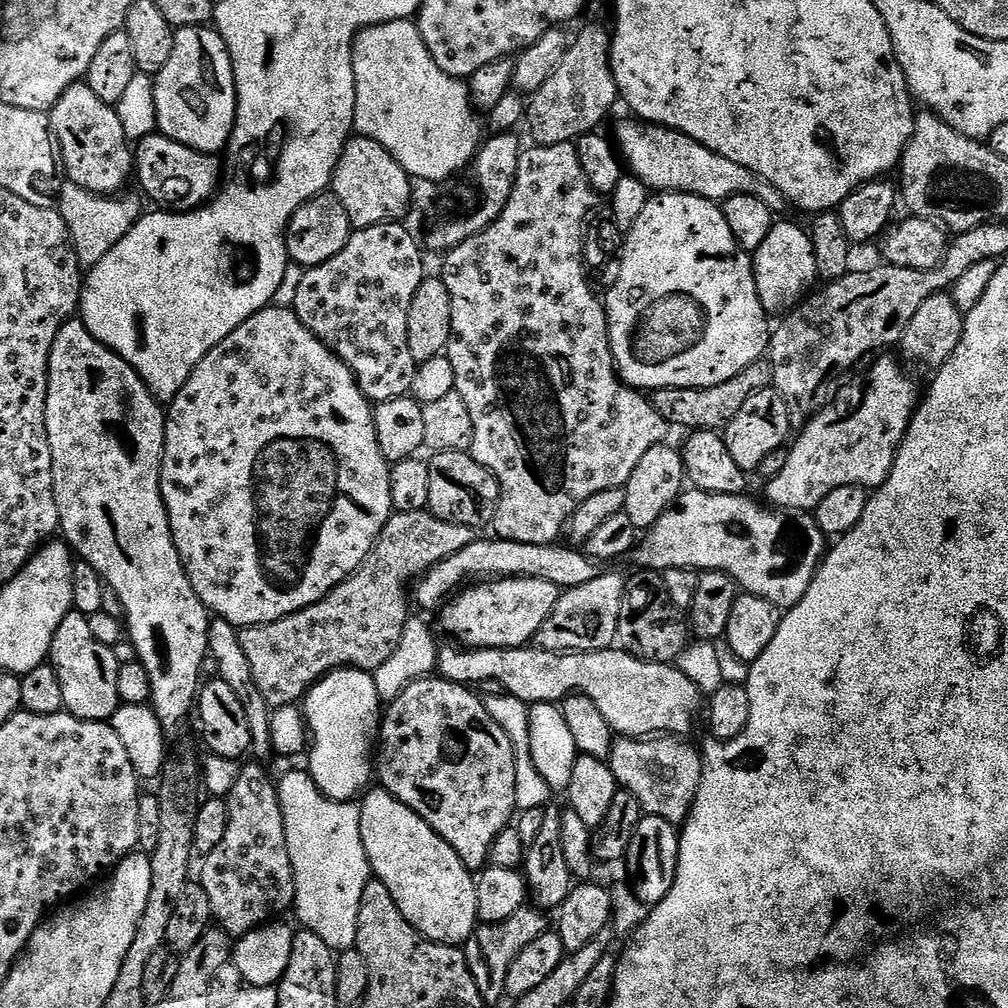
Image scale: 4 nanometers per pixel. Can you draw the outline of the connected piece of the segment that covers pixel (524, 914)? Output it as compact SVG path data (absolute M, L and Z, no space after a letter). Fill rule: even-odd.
M525 906L518 909L514 914L510 914L510 918L497 924L481 923L472 933L472 937L463 945L466 958L470 962L470 974L474 974L474 982L478 982L478 990L485 1005L491 1006L491 1004L505 999L506 973L510 971L510 962L514 962L514 958L518 958L518 954L522 954L522 950L526 950L526 946L530 946L530 942L534 942L534 938L542 938L542 934L549 931L550 924L544 916L547 915L541 909L535 906Z

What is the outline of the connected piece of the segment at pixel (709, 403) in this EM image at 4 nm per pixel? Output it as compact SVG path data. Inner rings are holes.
M767 359L755 360L742 374L734 374L726 382L718 382L718 386L709 388L658 388L651 393L653 406L666 418L673 429L688 428L692 432L720 432L728 427L730 422L754 398L754 394L762 394L762 390L772 387L772 366Z

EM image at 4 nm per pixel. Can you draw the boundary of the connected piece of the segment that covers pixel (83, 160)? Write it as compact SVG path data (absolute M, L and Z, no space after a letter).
M87 82L72 84L53 106L50 119L58 156L63 171L71 183L98 196L119 193L127 180L134 176L134 148L123 132L119 115L113 105L102 102Z

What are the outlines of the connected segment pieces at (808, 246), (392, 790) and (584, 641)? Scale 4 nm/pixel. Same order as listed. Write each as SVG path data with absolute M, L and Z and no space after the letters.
M773 223L766 242L752 256L752 273L756 279L758 298L769 314L787 314L805 299L808 287L817 283L814 246L809 233L796 224Z
M439 678L416 680L410 686L406 686L402 690L402 694L398 694L398 698L394 698L383 709L380 721L378 759L374 764L374 772L378 777L379 787L383 788L385 792L389 792L394 798L398 798L398 802L405 804L410 810L414 810L414 814L421 816L453 848L458 854L458 858L462 858L462 862L469 870L480 870L489 863L494 838L498 838L498 834L502 834L502 830L513 823L514 814L512 816L512 812L517 811L516 755L510 738L506 738L506 730L502 730L502 726L498 726L498 722L494 722L494 718L490 718L490 714L486 714L483 699L479 695L476 697L472 692L475 691L471 687Z
M616 572L597 574L586 586L561 591L550 618L536 632L535 647L547 652L597 652L617 643L616 631L626 587L625 577Z

